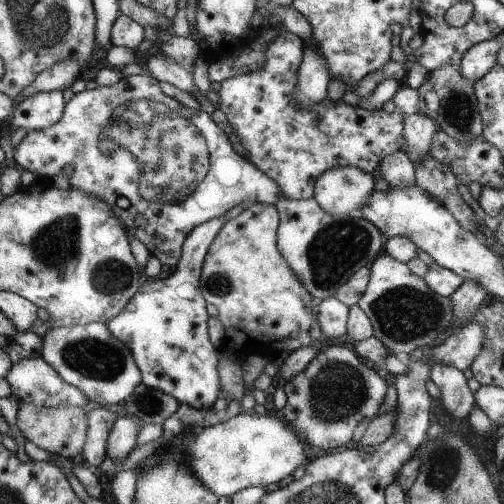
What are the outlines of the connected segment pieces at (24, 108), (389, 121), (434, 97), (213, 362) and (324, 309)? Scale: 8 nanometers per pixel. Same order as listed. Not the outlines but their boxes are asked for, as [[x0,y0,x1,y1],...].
[[10,91,69,133],[217,32,406,200],[418,66,483,144],[108,214,226,410],[318,297,350,338]]

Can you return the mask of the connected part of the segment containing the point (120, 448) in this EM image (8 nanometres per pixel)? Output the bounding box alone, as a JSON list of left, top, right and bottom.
[110,415,141,460]

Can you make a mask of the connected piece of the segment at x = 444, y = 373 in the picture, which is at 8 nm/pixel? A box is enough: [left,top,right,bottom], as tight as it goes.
[430,364,475,418]

